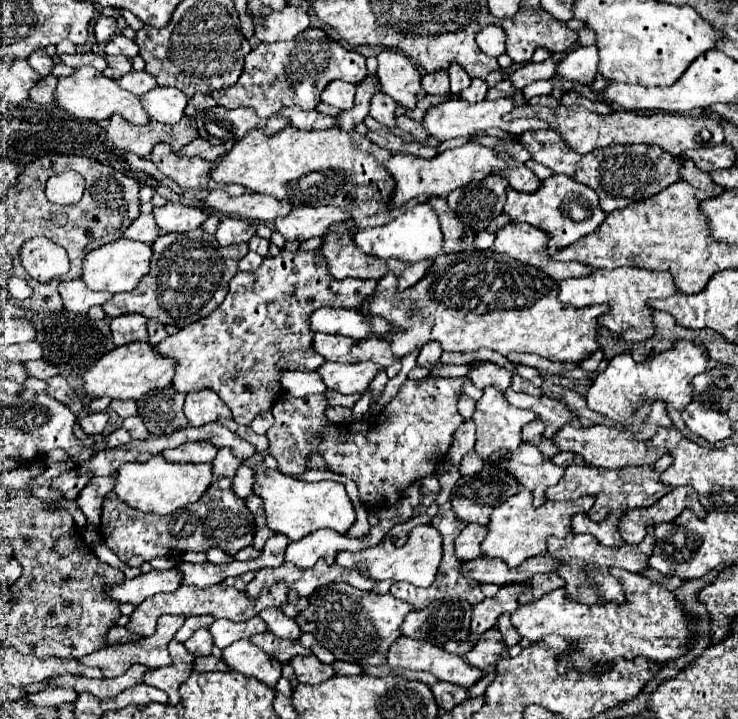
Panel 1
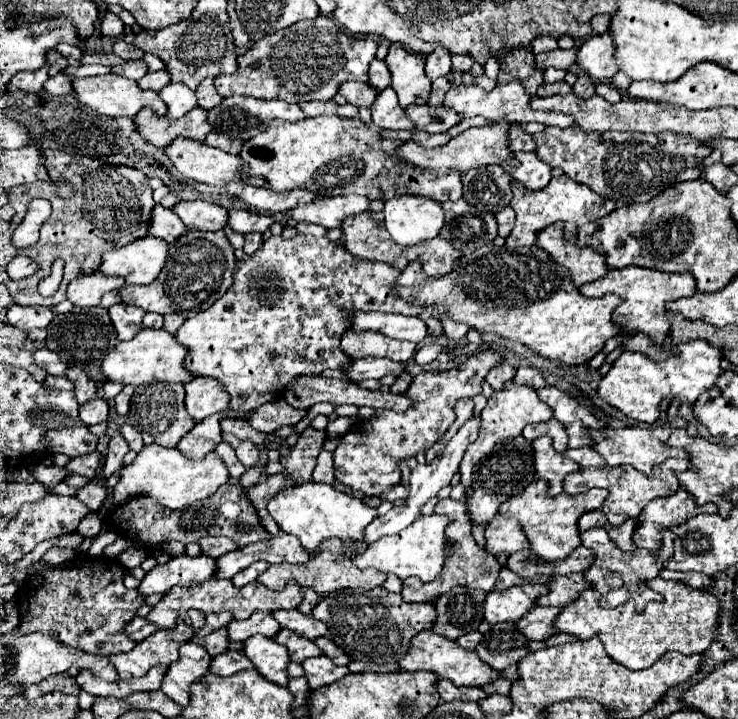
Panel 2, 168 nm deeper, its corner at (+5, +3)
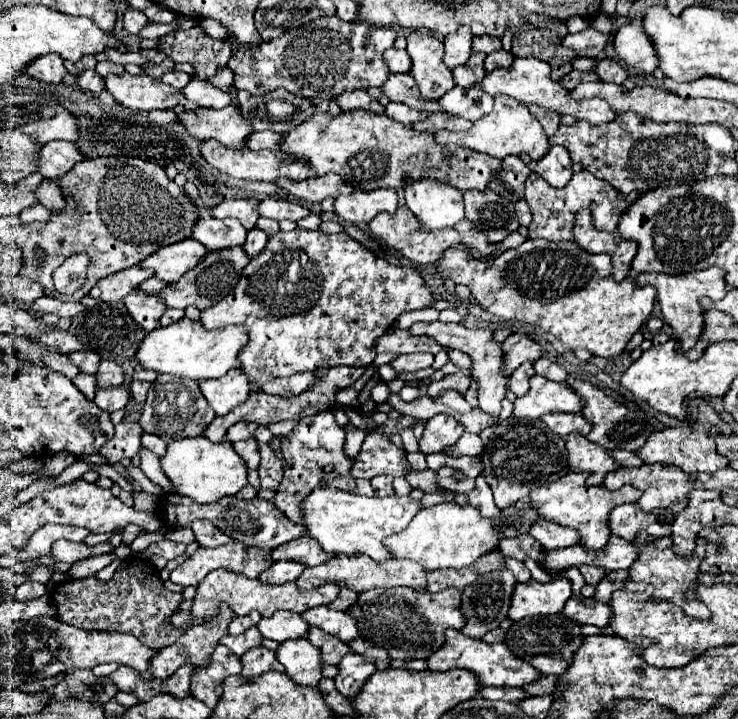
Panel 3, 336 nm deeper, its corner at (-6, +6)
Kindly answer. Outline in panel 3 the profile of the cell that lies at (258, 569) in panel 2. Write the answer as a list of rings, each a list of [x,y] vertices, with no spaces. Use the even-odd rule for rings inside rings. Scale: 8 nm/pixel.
[[[284,560],[284,562],[274,562],[272,568],[266,568],[258,578],[262,582],[270,582],[270,584],[284,584],[284,582],[296,580],[302,570],[304,570],[304,564]]]

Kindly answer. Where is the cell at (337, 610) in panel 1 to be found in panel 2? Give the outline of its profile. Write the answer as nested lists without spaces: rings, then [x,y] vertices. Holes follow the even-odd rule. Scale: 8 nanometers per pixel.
[[[341,589],[327,593],[323,601],[313,609],[311,617],[329,623],[327,637],[333,639],[353,661],[391,663],[399,661],[409,651],[409,643],[417,633],[433,627],[437,621],[437,611],[433,603],[405,603],[397,593],[389,593],[389,605],[385,605],[381,599],[373,599],[365,591]]]

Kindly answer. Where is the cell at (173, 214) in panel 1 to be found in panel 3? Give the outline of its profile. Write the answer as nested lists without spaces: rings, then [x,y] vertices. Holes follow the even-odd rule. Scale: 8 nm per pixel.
[[[250,198],[250,200],[224,200],[218,206],[210,208],[208,212],[214,218],[228,218],[228,216],[238,218],[246,230],[252,230],[258,220],[256,204],[258,204],[258,200],[254,200],[254,198]]]

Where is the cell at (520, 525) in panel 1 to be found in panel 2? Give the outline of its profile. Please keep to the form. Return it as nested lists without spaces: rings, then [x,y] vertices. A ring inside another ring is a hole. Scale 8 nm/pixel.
[[[539,479],[539,481],[531,483],[521,495],[507,499],[501,505],[499,513],[505,517],[515,517],[523,523],[523,529],[531,543],[531,551],[541,555],[541,559],[557,559],[559,561],[559,559],[565,559],[571,551],[575,551],[581,545],[581,533],[577,527],[581,515],[601,509],[607,495],[609,495],[609,491],[605,491],[605,489],[591,489],[587,493],[579,493],[579,495],[561,493],[557,497],[551,497],[551,495],[547,495],[545,481]]]

